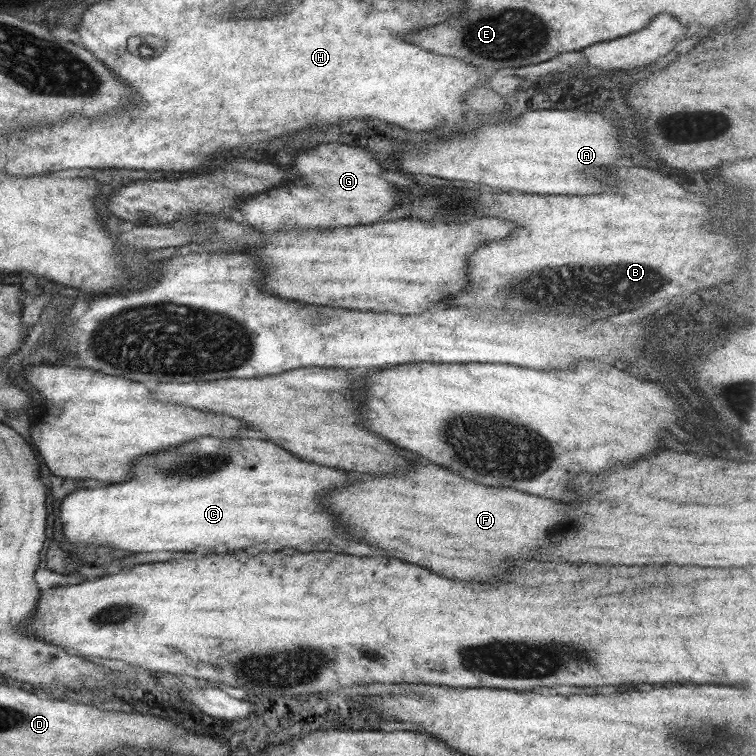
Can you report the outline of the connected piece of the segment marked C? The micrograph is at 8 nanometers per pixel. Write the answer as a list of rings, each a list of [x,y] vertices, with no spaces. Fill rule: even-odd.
[[[200,436],[175,446],[175,448],[165,448],[161,452],[153,452],[147,456],[139,456],[137,460],[133,460],[131,468],[129,468],[129,476],[127,480],[119,482],[119,484],[111,484],[107,488],[95,488],[95,490],[75,490],[71,494],[67,494],[61,502],[59,502],[59,522],[61,522],[61,534],[67,542],[71,544],[85,544],[85,546],[111,546],[115,550],[125,550],[125,552],[159,552],[159,550],[191,550],[195,546],[213,550],[217,544],[225,544],[229,550],[243,550],[247,546],[257,546],[261,544],[261,548],[267,544],[269,550],[281,550],[281,548],[293,548],[293,550],[305,550],[311,552],[315,550],[317,542],[323,540],[333,540],[339,538],[341,530],[337,530],[333,526],[333,516],[327,514],[321,506],[317,506],[315,512],[315,494],[325,492],[327,488],[335,488],[335,486],[349,486],[351,480],[333,468],[325,468],[325,466],[317,466],[317,464],[309,464],[307,460],[299,460],[296,456],[289,454],[285,449],[279,448],[276,444],[263,439],[218,439],[212,436]]]

